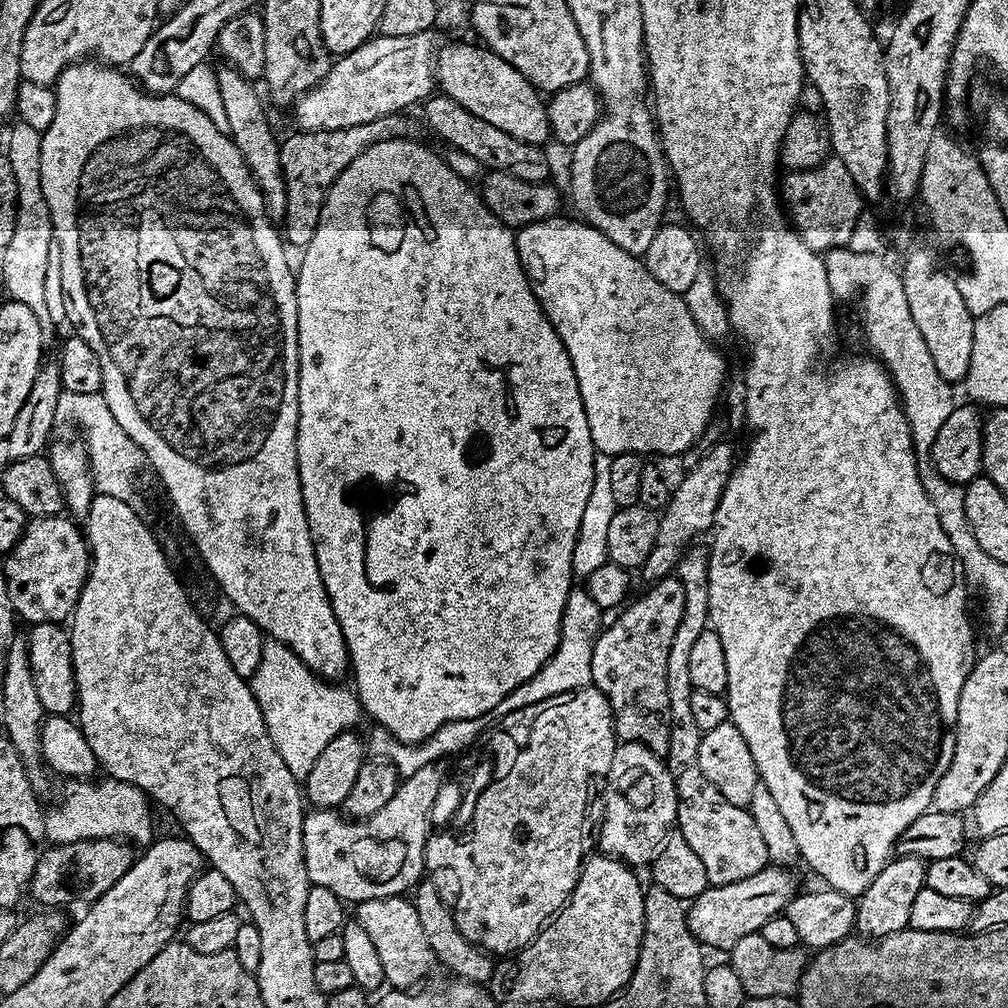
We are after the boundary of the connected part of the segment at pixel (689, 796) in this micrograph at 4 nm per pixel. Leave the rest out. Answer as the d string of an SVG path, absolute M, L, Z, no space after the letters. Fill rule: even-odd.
M689 547L680 557L673 575L655 581L649 587L652 588L649 592L642 593L632 605L629 603L619 613L621 616L597 636L592 655L592 684L610 702L617 741L645 744L657 756L666 757L668 773L676 782L675 827L678 835L690 842L694 854L698 854L702 866L706 866L709 885L729 884L750 878L750 874L769 867L770 861L766 842L762 842L762 834L758 834L758 826L754 826L751 812L747 808L734 806L734 802L726 802L718 786L714 786L714 782L710 782L706 774L702 774L702 766L698 766L698 746L702 734L694 722L694 713L690 710L690 694L693 689L690 682L690 653L694 641L710 628L710 582L709 549L696 547Z

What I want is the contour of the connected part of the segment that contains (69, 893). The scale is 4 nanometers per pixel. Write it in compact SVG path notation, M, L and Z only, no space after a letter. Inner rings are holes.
M119 838L51 845L40 855L28 892L42 908L64 908L64 905L78 901L88 904L106 894L106 890L130 870L133 859L133 845Z

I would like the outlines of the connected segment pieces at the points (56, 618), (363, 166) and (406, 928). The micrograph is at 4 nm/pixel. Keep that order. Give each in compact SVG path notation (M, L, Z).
M64 514L41 516L29 522L22 538L6 553L3 560L2 575L6 578L6 590L12 603L12 611L19 619L21 616L22 619L28 620L29 625L67 621L76 608L80 591L88 580L88 570L92 567L90 549L81 525Z
M413 138L399 140L383 140L370 146L332 183L328 190L328 198L324 201L322 218L318 222L318 230L314 230L314 238L302 250L304 256L300 260L300 268L296 272L296 297L298 298L298 434L296 435L296 453L300 467L300 485L304 509L308 519L308 529L312 535L314 554L318 562L320 577L324 583L326 594L330 598L330 606L334 610L334 618L338 618L338 626L342 630L342 638L348 647L351 675L356 675L355 691L360 697L360 707L376 719L375 723L386 729L394 738L407 744L417 744L438 726L446 722L454 722L458 718L478 718L495 713L498 702L510 694L522 682L534 678L538 670L554 654L560 641L560 623L566 610L566 598L574 587L572 559L574 558L574 542L578 538L578 526L582 526L582 514L586 510L586 501L590 499L590 486L594 486L594 458L597 451L590 438L590 426L586 422L586 410L582 402L582 394L578 390L578 378L574 374L574 366L570 362L570 354L566 354L566 346L562 338L554 330L554 326L546 318L538 298L528 285L526 274L520 265L516 237L513 229L507 228L494 214L483 199L439 156L431 152L424 144L419 144Z
M407 895L391 896L390 898L370 898L366 902L355 905L355 923L366 930L366 935L370 937L370 942L374 942L378 950L378 958L382 962L382 974L385 985L392 990L412 990L415 984L420 984L432 971L437 971L438 961L434 950L430 950L430 942L426 942L426 930L422 930L422 922L418 919L418 910L415 903Z

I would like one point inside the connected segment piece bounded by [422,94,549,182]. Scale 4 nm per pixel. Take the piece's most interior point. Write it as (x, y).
(500, 152)

